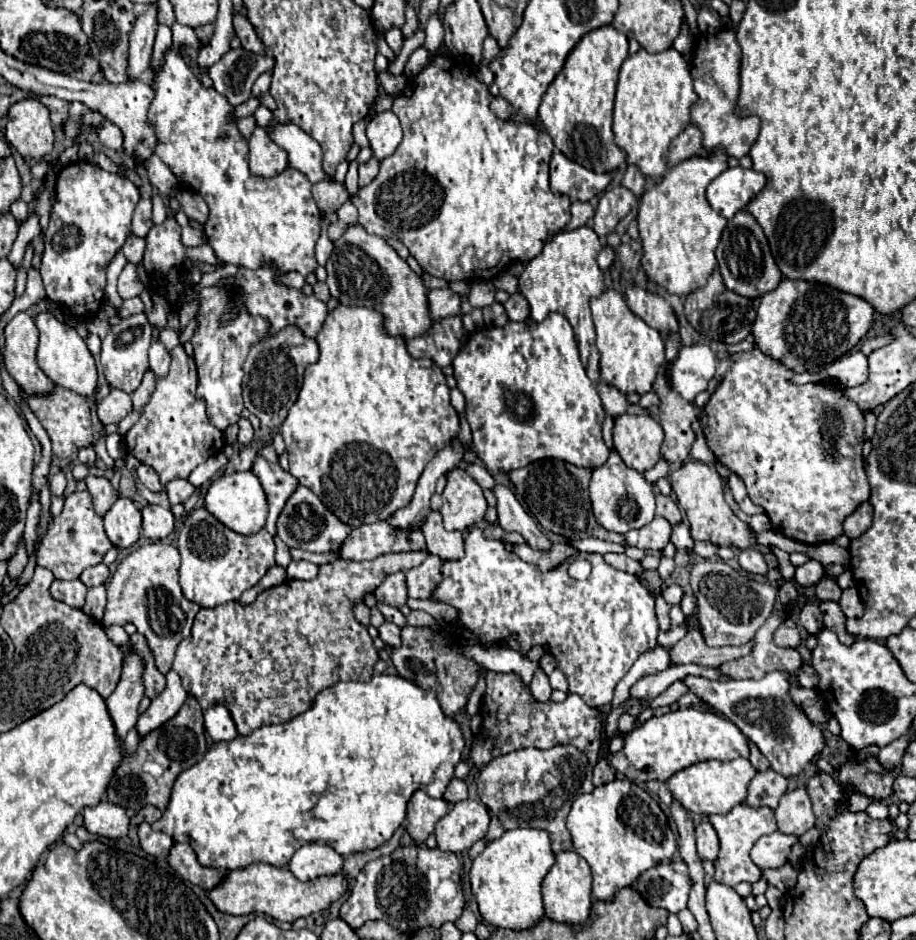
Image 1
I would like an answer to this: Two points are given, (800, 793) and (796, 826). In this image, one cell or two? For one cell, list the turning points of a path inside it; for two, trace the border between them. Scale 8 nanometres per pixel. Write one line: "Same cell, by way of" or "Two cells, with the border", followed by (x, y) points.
Same cell, by way of (792, 810)

